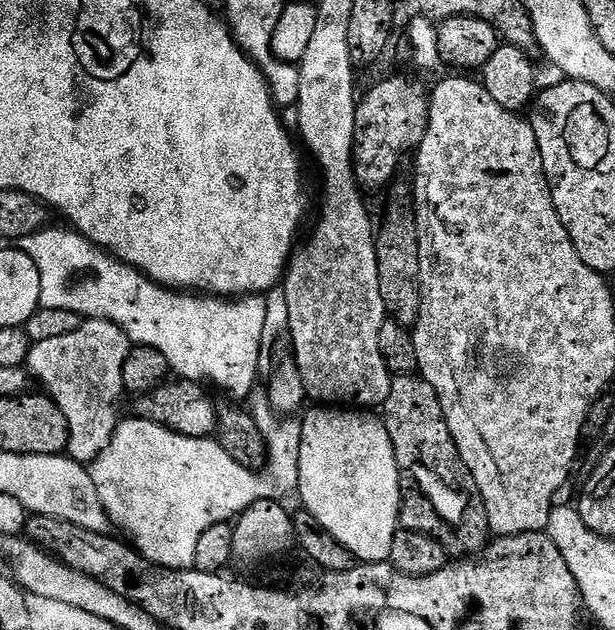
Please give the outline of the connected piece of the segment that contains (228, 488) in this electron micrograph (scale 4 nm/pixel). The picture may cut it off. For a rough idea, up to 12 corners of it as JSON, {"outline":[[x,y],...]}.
{"outline":[[249,409],[271,470],[124,417],[89,466],[116,531],[189,570],[197,540],[299,489],[300,423]]}

